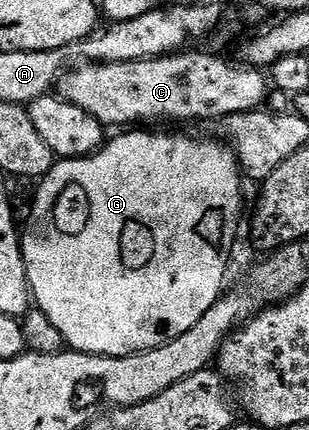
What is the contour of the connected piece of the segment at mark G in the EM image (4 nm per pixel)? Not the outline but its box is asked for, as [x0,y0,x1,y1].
[21,128,245,356]

